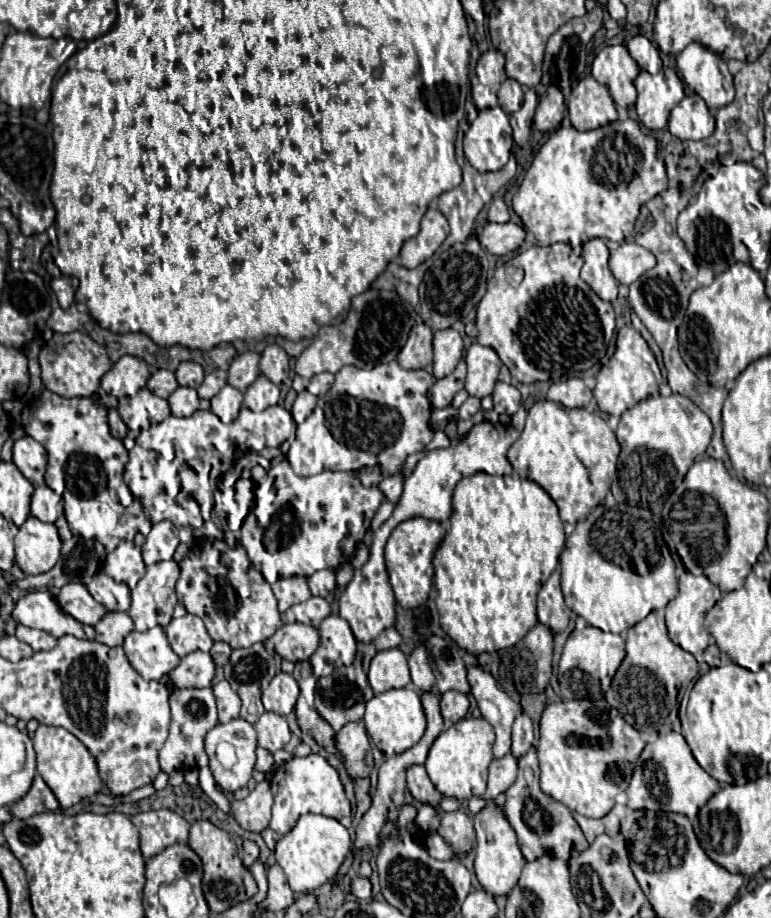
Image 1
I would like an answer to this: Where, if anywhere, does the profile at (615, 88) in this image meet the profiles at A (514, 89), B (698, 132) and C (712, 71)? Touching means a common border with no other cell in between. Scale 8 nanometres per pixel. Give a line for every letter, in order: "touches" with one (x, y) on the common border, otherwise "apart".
A: apart
B: apart
C: apart

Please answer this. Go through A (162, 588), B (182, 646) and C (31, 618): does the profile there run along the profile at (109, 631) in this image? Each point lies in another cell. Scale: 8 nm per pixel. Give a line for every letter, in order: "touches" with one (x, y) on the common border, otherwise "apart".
A: touches (131, 619)
B: apart
C: touches (95, 633)

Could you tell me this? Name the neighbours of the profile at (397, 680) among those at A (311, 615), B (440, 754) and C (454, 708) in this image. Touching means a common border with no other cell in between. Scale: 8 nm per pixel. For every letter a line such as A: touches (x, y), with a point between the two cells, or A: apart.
A: apart
B: apart
C: apart

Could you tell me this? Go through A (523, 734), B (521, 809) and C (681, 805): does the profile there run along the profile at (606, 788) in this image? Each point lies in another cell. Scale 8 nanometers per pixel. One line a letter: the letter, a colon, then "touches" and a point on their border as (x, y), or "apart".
A: touches (536, 736)
B: touches (541, 787)
C: touches (633, 769)

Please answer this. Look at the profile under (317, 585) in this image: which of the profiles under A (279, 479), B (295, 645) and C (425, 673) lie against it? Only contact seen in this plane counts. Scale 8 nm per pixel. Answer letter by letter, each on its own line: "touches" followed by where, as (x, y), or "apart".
A: touches (319, 570)
B: apart
C: apart

